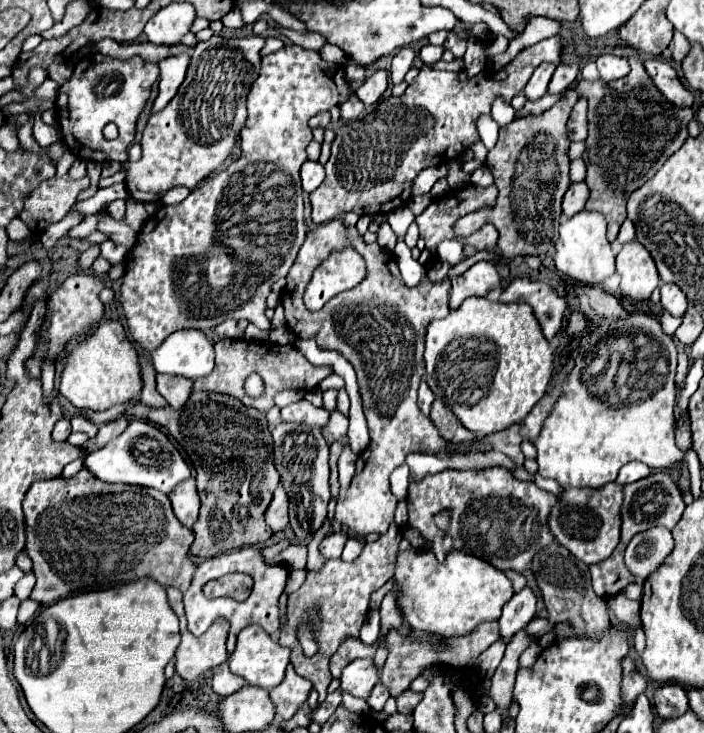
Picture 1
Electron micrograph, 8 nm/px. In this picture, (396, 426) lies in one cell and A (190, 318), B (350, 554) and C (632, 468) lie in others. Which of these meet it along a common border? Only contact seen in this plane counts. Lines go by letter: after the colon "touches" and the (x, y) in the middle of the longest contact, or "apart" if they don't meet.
A: touches (297, 254)
B: touches (357, 536)
C: apart

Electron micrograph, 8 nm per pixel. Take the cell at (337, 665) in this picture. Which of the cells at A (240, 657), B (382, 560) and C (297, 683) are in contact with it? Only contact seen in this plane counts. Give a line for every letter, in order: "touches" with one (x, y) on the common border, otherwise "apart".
A: apart
B: touches (335, 651)
C: apart

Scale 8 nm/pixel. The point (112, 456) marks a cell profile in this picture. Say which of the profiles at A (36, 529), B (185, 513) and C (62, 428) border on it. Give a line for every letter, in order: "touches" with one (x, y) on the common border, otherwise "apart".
A: touches (110, 482)
B: touches (179, 482)
C: apart

